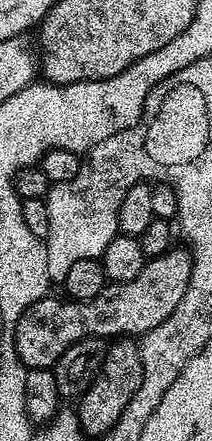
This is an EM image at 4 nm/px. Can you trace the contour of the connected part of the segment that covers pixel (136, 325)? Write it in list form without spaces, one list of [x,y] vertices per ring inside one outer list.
[[[171,248],[157,258],[147,259],[134,280],[108,282],[97,298],[89,302],[74,302],[64,296],[38,300],[16,325],[16,351],[22,364],[28,370],[51,370],[58,356],[83,338],[115,340],[121,336],[151,335],[161,329],[172,317],[174,308],[178,308],[182,296],[186,296],[190,284],[192,254],[184,250]]]

